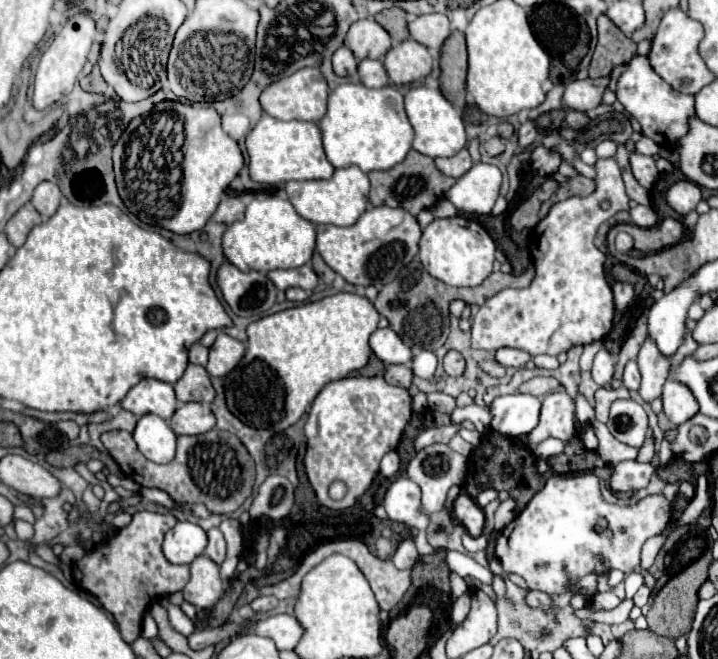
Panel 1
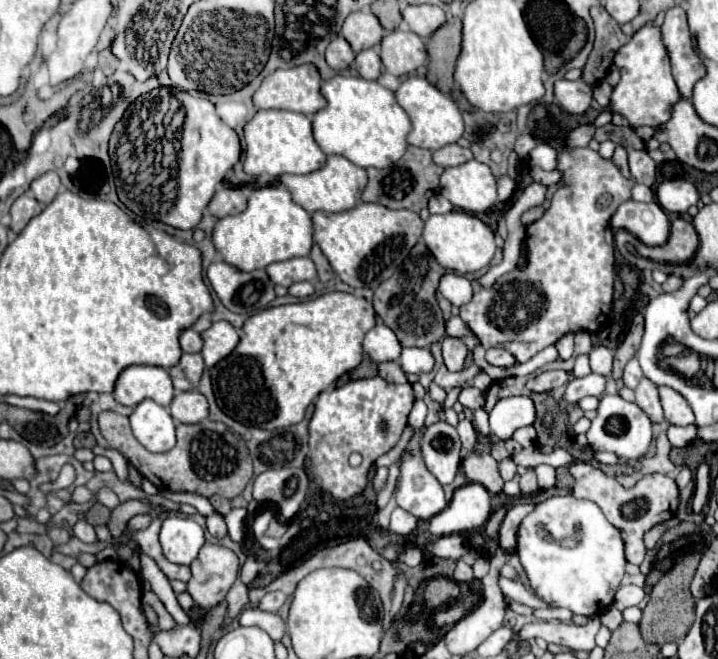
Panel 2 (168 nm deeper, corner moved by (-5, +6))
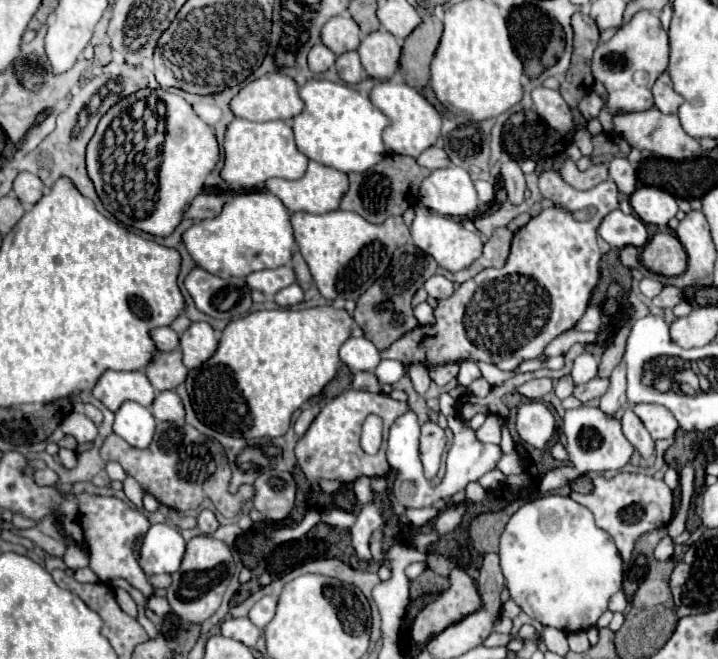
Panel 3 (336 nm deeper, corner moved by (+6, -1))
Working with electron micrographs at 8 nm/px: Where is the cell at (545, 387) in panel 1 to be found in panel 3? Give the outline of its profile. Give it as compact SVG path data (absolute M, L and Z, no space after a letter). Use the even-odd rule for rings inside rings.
M540 378L540 380L530 380L518 388L522 396L528 400L542 400L548 392L552 390L552 380L550 378Z

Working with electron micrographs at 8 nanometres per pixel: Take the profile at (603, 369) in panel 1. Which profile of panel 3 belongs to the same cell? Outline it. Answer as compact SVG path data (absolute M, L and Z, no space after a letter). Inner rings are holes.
M584 352L574 360L574 368L572 368L574 384L584 384L592 380L596 372L598 372L598 360L590 352Z

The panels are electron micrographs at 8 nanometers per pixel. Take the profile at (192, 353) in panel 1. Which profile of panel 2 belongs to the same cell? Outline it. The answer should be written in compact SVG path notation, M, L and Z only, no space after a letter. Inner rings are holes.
M183 329L179 335L179 343L183 353L199 353L203 347L203 339L199 333L195 333L193 329Z

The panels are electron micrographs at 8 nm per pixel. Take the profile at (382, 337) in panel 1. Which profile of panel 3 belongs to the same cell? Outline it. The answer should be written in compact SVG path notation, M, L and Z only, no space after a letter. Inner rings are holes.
M348 338L342 348L340 348L340 360L348 364L348 368L354 372L366 370L374 372L376 366L380 364L380 350L368 340L368 338Z

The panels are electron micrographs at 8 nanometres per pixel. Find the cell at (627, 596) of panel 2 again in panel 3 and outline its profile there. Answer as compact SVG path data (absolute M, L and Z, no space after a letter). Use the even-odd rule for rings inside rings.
M620 590L610 598L610 610L612 612L626 612L626 608L628 608L628 600L626 600L624 592Z

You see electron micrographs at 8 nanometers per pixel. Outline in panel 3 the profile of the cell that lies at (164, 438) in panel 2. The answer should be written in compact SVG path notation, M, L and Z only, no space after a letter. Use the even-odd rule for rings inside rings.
M124 402L114 420L114 432L122 436L130 446L146 450L154 438L156 420L152 412L136 402Z

